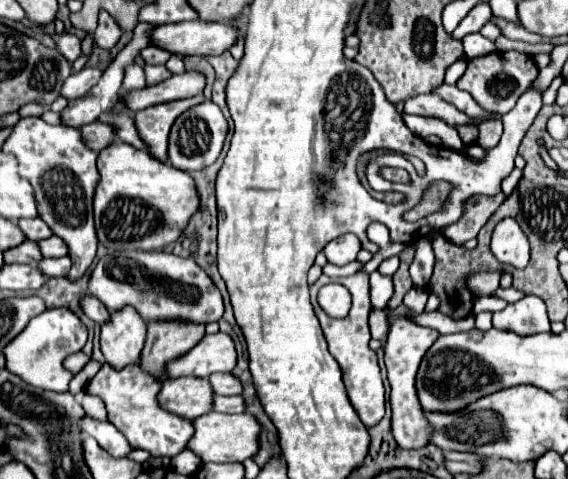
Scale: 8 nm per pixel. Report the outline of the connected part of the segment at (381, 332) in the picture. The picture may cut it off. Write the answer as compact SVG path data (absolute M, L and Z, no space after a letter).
M385 310L371 312L371 336L377 340L385 340L389 334L389 316Z

